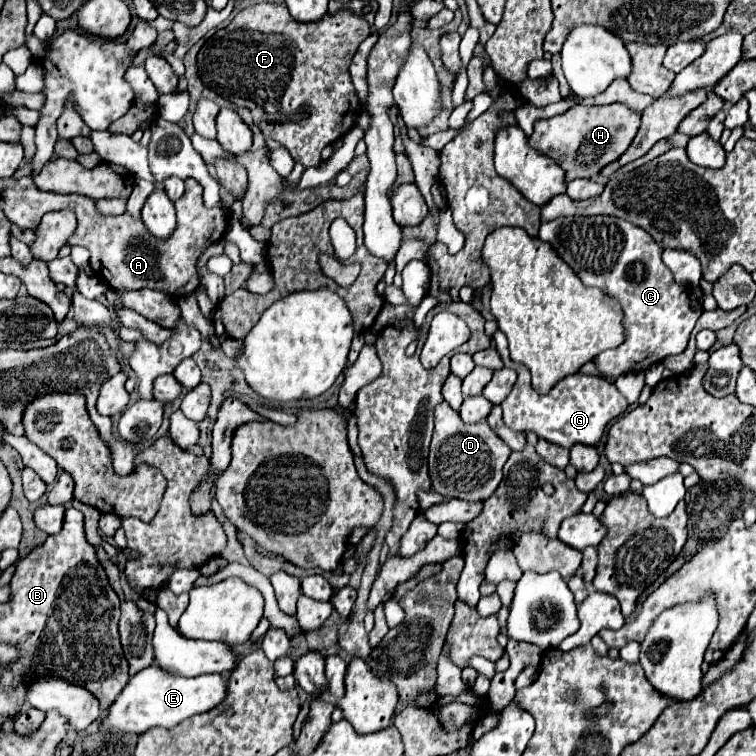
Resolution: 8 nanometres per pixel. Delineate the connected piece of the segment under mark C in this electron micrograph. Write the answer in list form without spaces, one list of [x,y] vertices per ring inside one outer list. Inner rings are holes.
[[[608,215],[558,217],[542,223],[538,237],[558,251],[584,285],[602,289],[622,305],[624,343],[594,357],[602,377],[618,379],[628,371],[648,371],[654,363],[688,347],[700,311],[690,307],[688,289],[674,281],[670,269],[660,259],[662,247],[642,227]]]

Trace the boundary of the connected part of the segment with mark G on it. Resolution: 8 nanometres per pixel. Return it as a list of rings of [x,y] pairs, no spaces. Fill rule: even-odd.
[[[496,331],[494,343],[504,361],[504,367],[510,367],[518,373],[518,381],[516,381],[512,393],[500,403],[500,407],[504,411],[504,423],[514,431],[522,431],[522,433],[534,431],[540,439],[546,439],[560,447],[572,447],[574,443],[596,445],[600,441],[606,425],[612,419],[616,419],[618,415],[622,415],[628,407],[628,401],[620,395],[620,391],[616,389],[614,383],[608,383],[602,377],[582,375],[582,373],[564,377],[562,381],[558,381],[552,387],[550,393],[540,395],[530,385],[530,371],[524,365],[514,363],[510,359],[506,335]]]

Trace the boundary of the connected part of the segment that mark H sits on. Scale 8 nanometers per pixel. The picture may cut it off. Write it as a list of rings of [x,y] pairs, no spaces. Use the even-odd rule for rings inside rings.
[[[622,103],[610,105],[574,105],[562,115],[554,115],[550,119],[538,119],[534,123],[534,133],[528,137],[528,145],[546,153],[546,157],[554,159],[566,173],[566,181],[574,179],[592,179],[602,167],[616,161],[636,137],[640,125],[640,115],[630,111]]]

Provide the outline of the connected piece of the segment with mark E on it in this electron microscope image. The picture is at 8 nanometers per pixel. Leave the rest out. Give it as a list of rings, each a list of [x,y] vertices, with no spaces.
[[[150,665],[142,671],[138,671],[134,677],[130,677],[128,685],[122,689],[122,693],[114,699],[114,703],[108,707],[106,717],[102,719],[100,727],[108,733],[122,731],[122,733],[136,733],[142,735],[144,731],[152,727],[166,727],[172,729],[180,721],[204,713],[212,707],[216,707],[226,695],[226,679],[218,673],[210,675],[198,675],[198,677],[172,677],[166,671],[162,671],[158,665]]]

